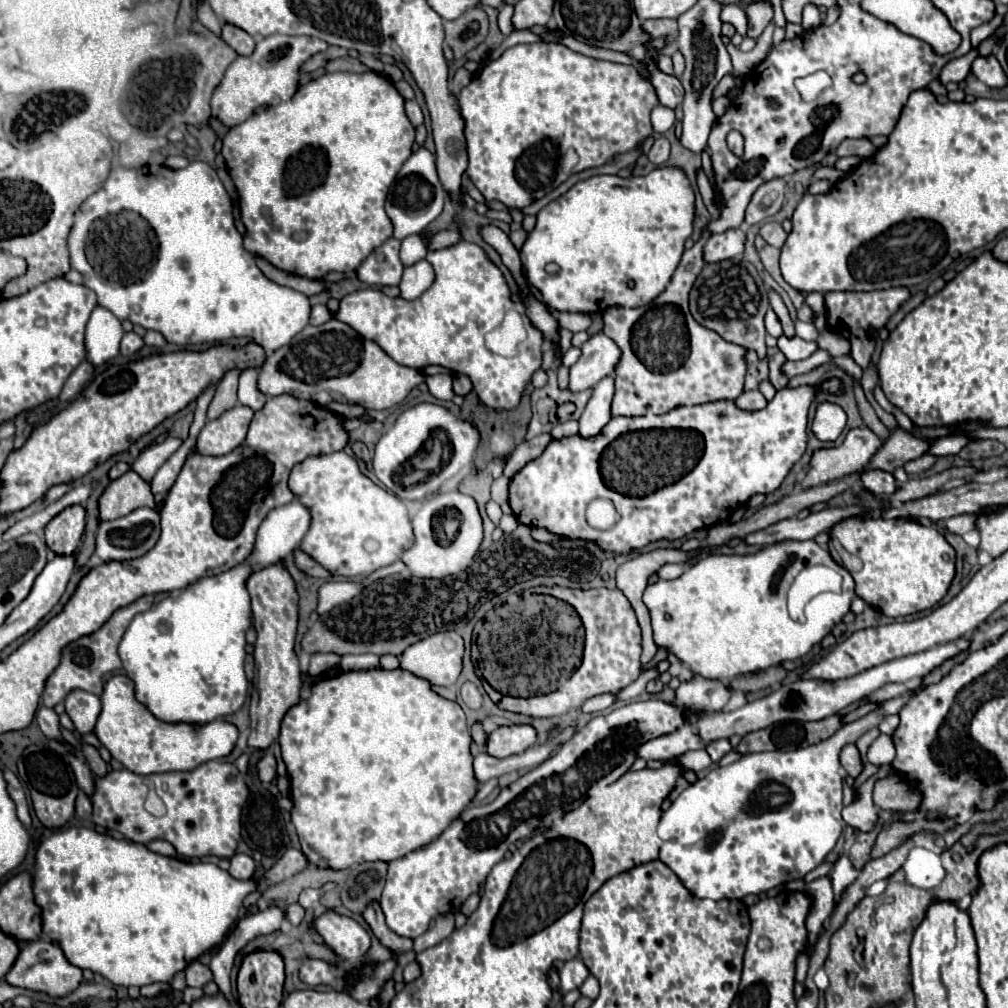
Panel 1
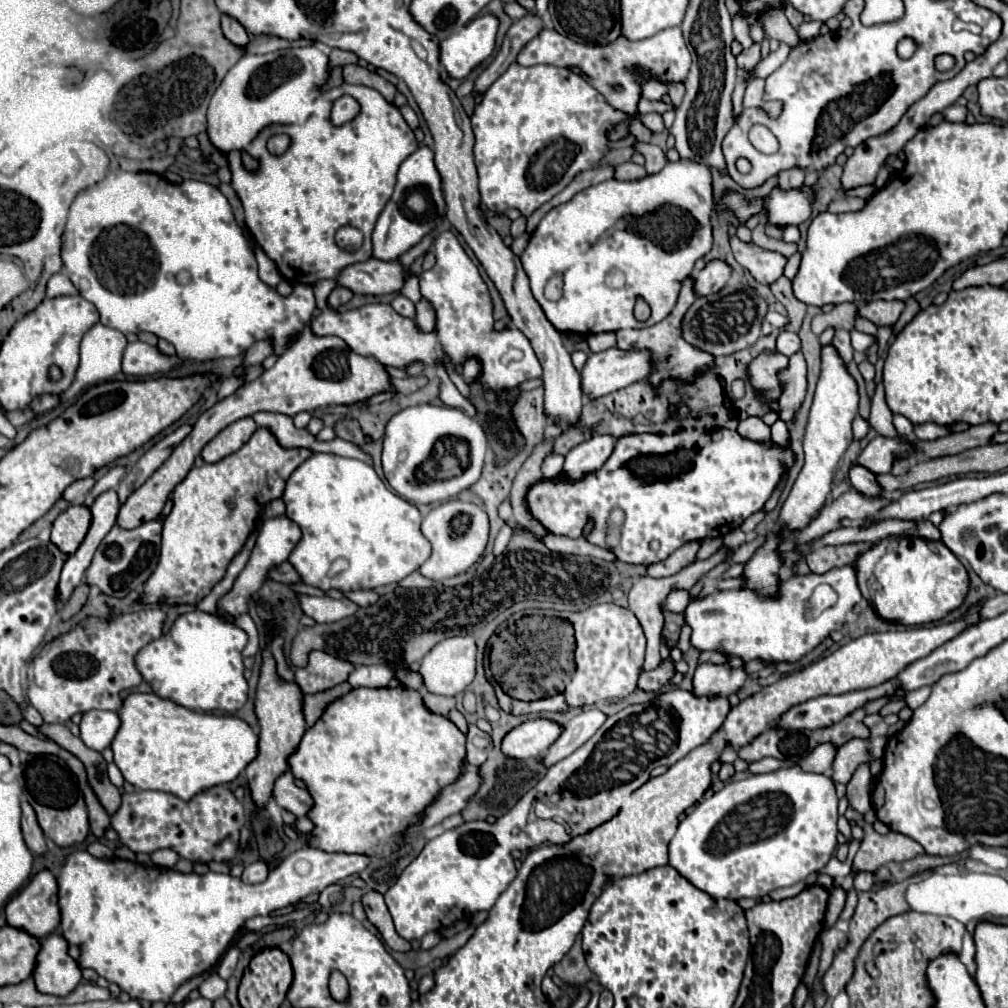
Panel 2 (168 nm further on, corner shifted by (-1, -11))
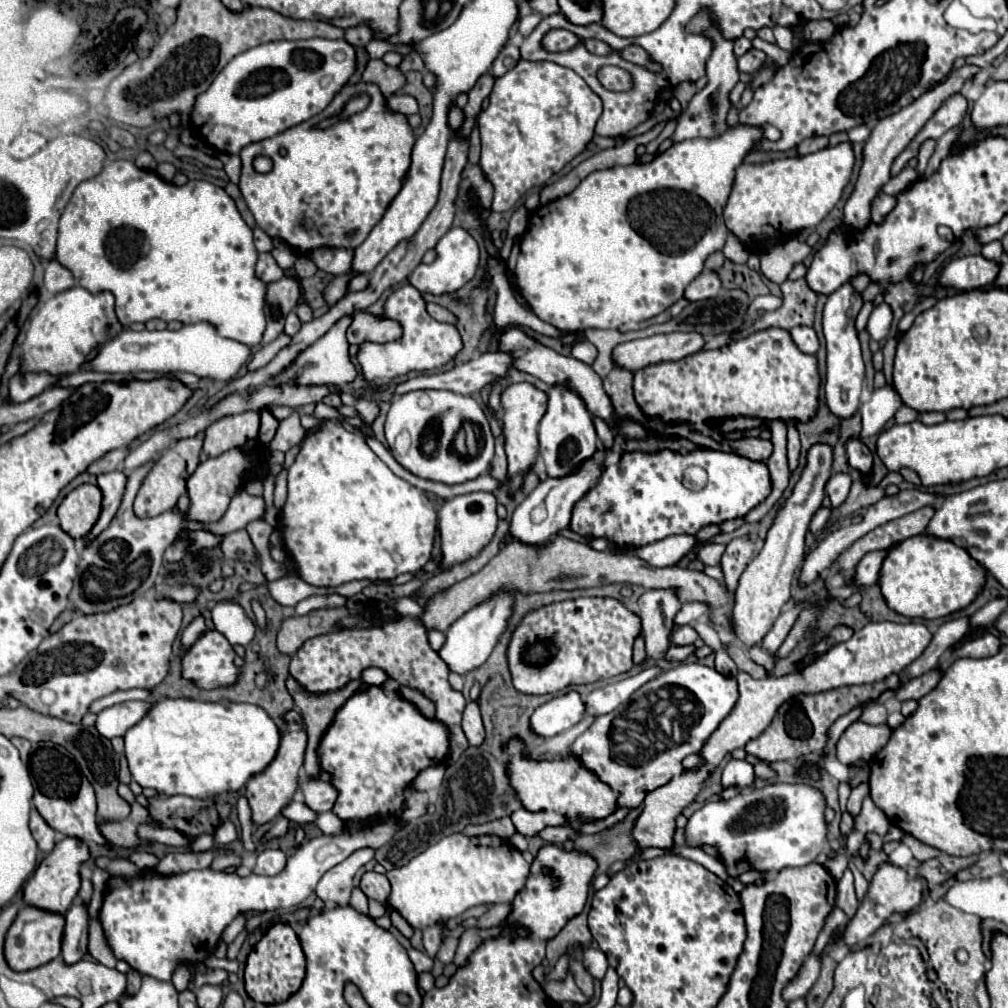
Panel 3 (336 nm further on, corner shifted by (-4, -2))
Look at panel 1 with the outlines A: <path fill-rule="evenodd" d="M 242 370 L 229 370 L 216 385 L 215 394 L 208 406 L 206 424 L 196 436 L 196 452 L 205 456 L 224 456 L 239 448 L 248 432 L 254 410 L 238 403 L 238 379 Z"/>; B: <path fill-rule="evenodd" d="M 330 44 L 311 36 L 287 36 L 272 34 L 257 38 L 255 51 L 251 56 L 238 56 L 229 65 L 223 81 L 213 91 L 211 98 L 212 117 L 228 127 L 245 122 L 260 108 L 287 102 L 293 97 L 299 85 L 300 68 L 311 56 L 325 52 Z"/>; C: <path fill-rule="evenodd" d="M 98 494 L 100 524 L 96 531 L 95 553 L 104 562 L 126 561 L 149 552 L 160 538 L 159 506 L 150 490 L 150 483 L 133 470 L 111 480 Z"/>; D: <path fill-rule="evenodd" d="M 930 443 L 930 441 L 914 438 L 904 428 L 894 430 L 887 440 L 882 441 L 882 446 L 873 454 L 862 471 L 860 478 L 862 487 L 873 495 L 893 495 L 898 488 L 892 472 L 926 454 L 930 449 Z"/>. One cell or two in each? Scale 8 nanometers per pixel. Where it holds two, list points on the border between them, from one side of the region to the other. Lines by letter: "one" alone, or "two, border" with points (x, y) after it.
A: two, border (238, 403), (226, 409), (214, 419), (206, 421)
B: one
C: two, border (157, 509), (143, 505), (121, 517), (100, 521)
D: two, border (865, 469), (884, 469), (891, 473)

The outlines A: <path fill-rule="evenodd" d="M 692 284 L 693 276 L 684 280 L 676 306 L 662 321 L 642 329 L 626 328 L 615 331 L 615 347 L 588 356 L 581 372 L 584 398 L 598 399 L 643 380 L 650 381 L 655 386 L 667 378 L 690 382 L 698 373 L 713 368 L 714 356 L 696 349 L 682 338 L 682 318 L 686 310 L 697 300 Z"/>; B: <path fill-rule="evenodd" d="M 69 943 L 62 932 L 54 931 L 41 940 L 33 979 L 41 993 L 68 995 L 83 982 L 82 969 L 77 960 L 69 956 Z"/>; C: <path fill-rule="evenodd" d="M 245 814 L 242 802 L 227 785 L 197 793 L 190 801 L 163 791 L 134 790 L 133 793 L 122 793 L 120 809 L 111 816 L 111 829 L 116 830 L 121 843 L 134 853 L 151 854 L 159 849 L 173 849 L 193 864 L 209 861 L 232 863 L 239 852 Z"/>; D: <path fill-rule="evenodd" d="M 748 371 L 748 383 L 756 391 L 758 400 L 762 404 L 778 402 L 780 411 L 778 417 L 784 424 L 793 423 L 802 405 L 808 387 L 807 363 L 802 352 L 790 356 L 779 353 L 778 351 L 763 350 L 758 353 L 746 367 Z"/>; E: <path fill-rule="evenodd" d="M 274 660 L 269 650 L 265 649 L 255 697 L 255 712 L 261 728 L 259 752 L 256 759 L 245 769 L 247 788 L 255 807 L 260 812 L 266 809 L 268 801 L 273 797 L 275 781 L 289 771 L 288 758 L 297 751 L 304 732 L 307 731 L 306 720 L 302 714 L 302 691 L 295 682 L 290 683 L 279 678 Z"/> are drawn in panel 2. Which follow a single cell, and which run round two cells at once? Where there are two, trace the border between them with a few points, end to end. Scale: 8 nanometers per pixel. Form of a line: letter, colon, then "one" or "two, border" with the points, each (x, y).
A: two, border (616, 347), (629, 350), (646, 348), (651, 353), (652, 370), (646, 377), (647, 379)
B: one
C: one
D: two, border (789, 358), (787, 365), (778, 374), (782, 389), (779, 399), (776, 401)
E: one

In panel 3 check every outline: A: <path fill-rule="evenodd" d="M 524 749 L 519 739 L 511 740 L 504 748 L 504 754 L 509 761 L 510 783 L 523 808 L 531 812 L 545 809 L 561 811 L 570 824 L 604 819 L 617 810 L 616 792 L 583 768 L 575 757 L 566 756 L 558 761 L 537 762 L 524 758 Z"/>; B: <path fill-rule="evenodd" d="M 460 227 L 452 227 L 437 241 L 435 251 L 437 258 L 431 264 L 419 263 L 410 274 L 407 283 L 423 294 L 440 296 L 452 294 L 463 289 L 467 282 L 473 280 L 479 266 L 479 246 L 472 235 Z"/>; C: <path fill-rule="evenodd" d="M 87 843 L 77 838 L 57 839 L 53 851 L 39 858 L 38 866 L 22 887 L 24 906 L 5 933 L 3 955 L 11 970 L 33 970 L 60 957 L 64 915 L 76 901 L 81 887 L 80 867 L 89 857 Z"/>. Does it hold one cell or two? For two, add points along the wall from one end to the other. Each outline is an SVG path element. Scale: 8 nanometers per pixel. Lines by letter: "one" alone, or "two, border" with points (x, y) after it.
A: one
B: one
C: two, border (25, 905), (31, 905), (40, 910), (63, 915)

